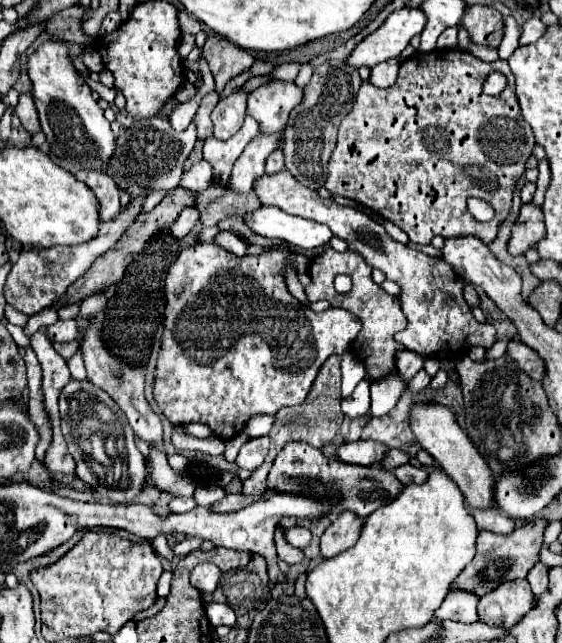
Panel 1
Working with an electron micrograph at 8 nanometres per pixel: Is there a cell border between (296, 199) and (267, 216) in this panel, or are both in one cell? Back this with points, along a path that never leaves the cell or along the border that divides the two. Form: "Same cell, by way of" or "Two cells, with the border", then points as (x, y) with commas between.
Two cells, with the border (261, 204), (275, 205), (282, 208), (286, 213), (290, 213), (290, 215), (297, 215), (323, 223), (332, 230), (333, 234)

